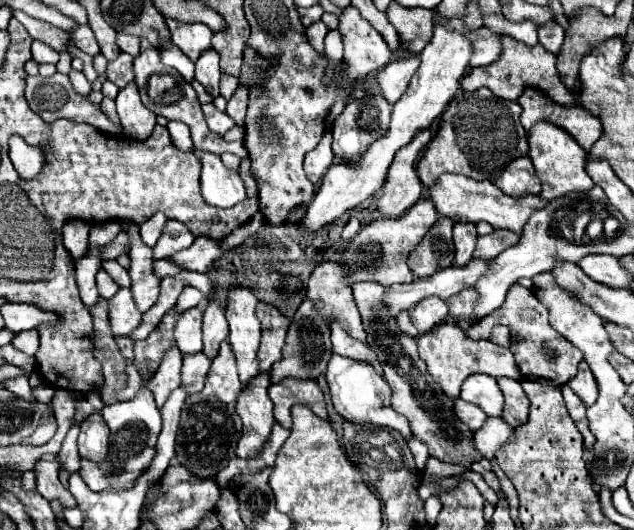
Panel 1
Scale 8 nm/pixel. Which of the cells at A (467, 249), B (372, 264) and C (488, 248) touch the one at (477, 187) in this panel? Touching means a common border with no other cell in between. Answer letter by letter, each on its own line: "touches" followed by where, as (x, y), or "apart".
A: touches (465, 221)
B: touches (433, 204)
C: touches (507, 230)

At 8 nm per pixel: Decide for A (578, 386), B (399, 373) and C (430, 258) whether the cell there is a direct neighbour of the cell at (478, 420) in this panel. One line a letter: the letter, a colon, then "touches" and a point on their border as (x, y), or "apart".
A: apart
B: touches (461, 419)
C: apart

